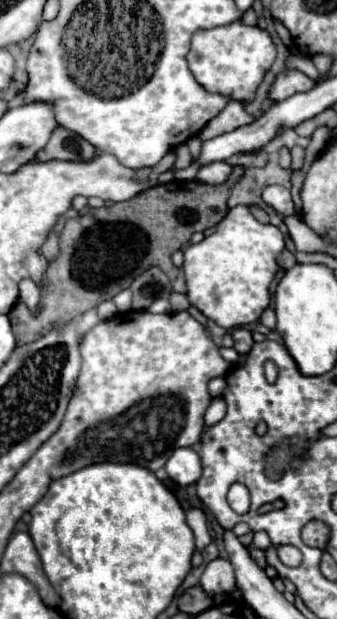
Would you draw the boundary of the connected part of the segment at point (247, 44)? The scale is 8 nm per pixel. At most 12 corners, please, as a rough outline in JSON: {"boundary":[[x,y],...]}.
{"boundary":[[198,30],[188,64],[210,92],[254,98],[276,58],[266,30]]}

